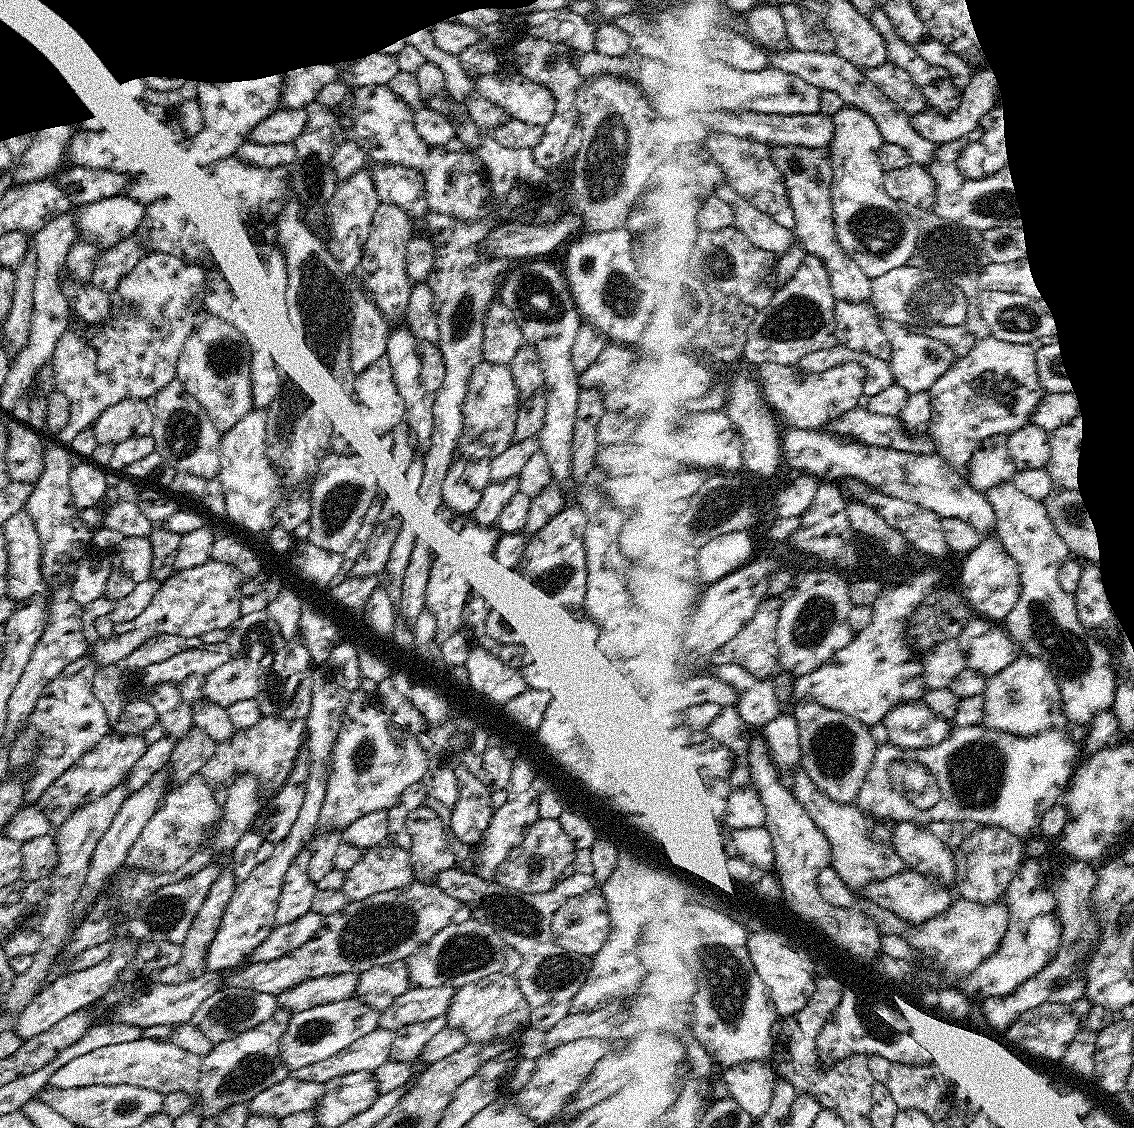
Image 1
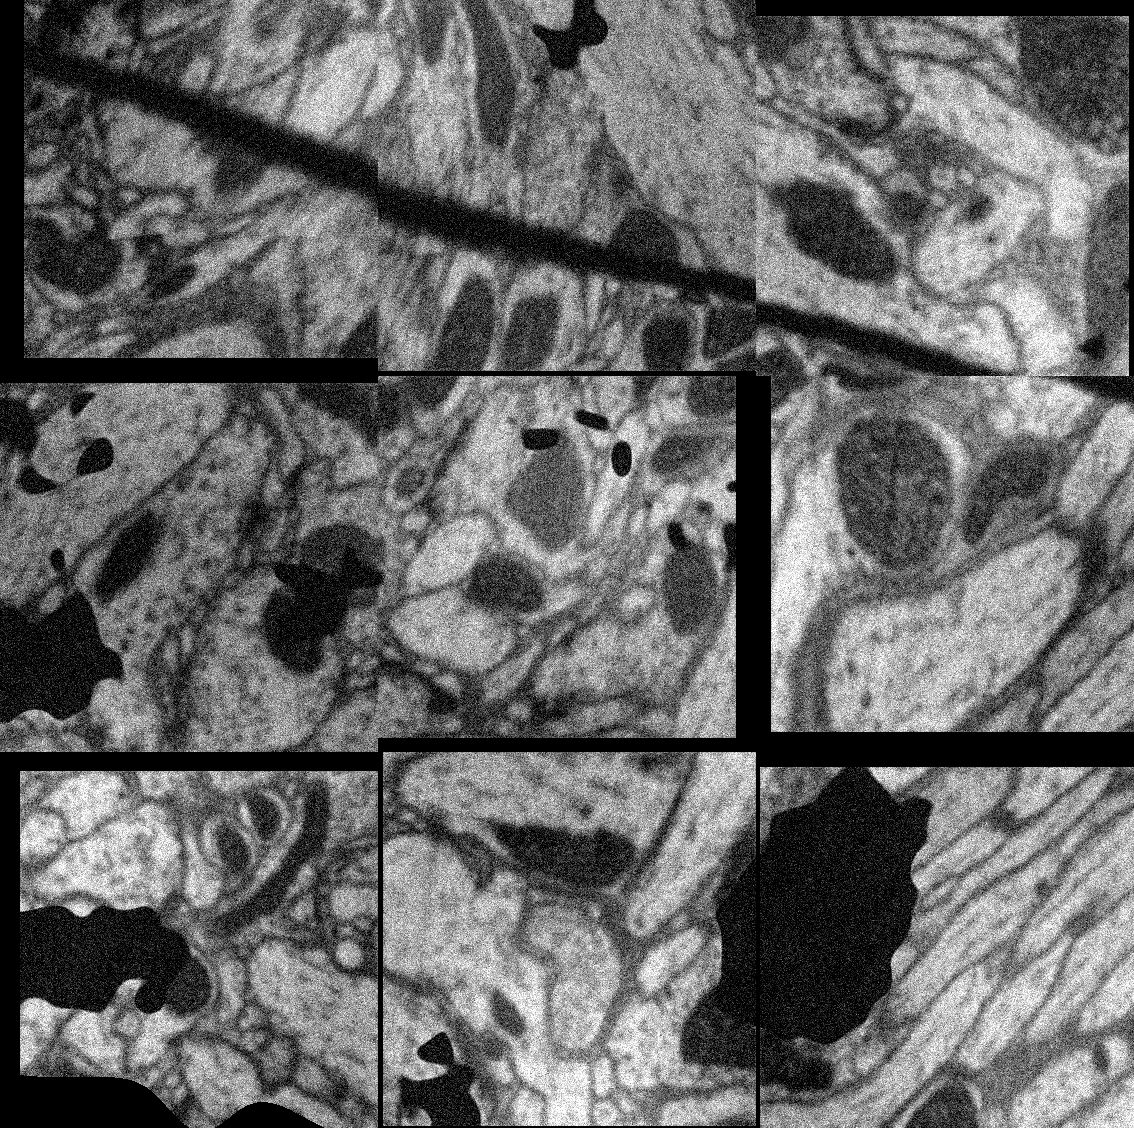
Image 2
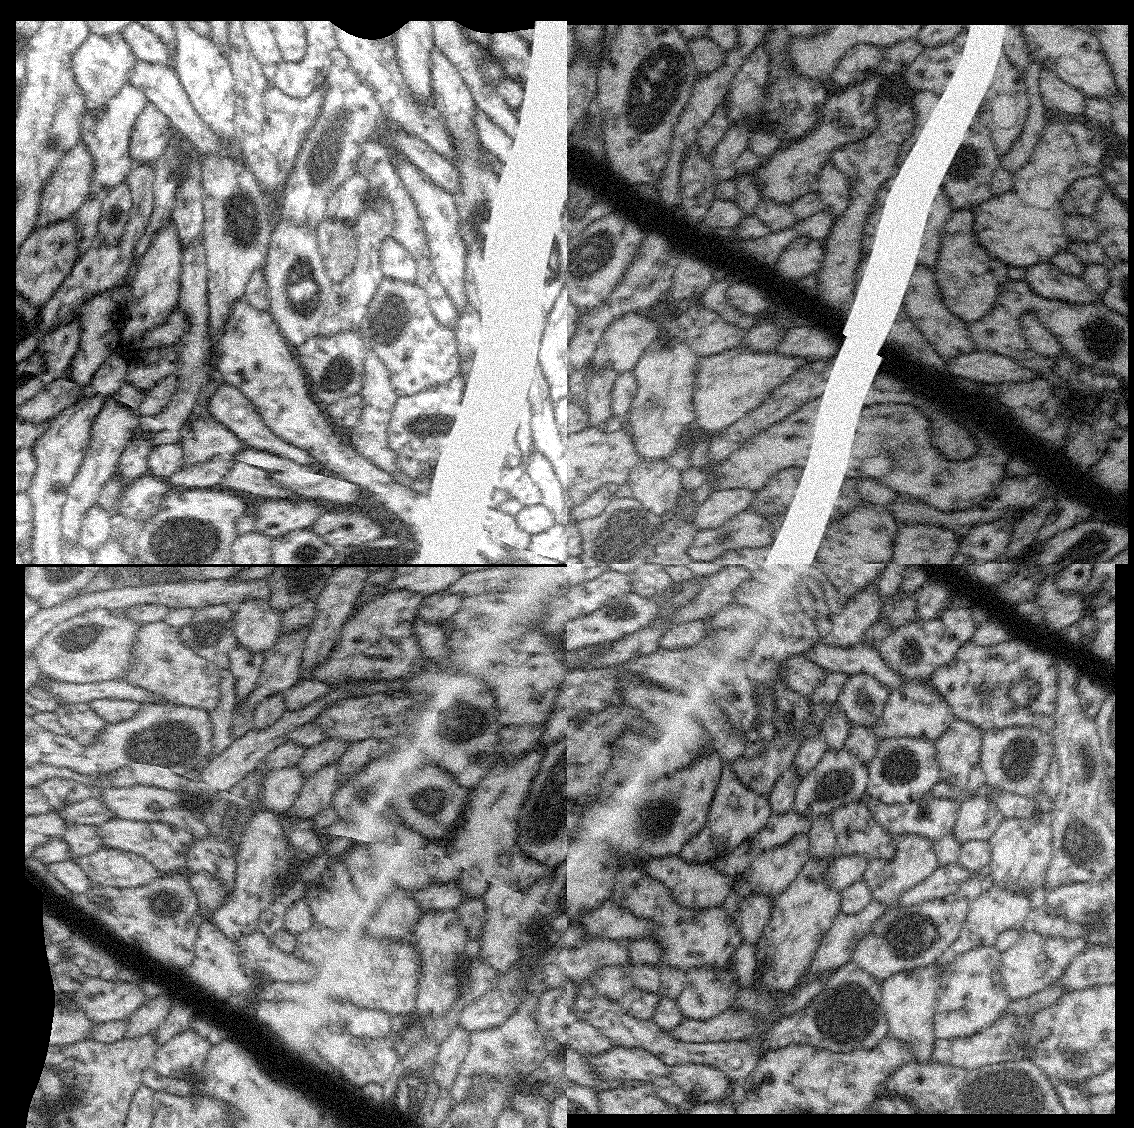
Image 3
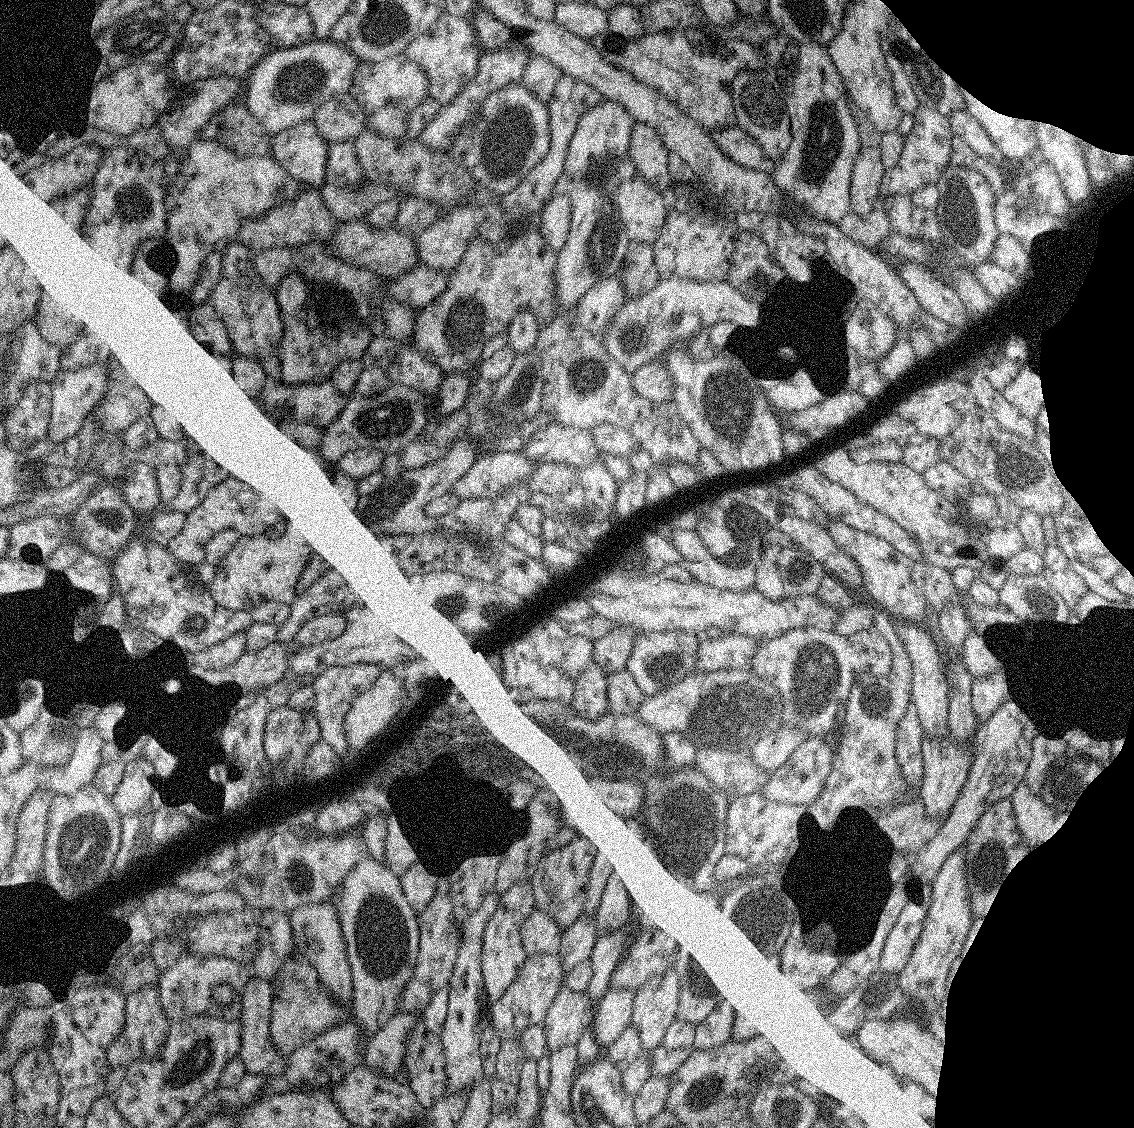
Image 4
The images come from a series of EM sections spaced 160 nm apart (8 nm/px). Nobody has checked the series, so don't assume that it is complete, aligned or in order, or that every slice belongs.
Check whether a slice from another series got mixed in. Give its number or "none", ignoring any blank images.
2

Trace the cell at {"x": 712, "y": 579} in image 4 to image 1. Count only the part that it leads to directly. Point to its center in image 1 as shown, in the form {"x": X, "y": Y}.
{"x": 455, "y": 494}

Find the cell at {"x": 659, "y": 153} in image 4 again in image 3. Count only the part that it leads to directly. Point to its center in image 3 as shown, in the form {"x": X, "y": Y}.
{"x": 536, "y": 519}

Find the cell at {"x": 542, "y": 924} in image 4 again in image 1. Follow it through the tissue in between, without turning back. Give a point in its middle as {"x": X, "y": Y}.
{"x": 195, "y": 550}

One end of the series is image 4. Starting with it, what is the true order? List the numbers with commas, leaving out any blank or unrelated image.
4, 3, 1

